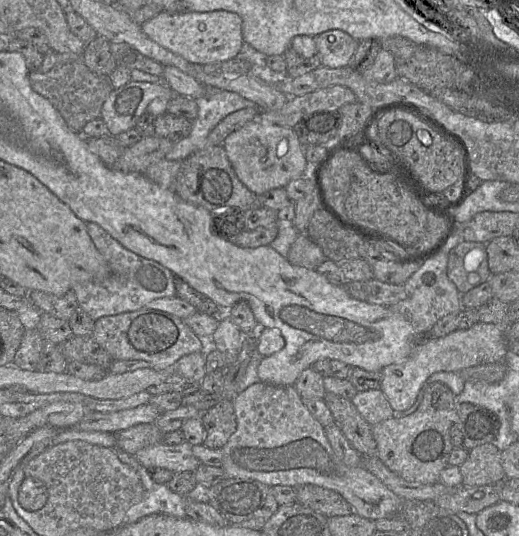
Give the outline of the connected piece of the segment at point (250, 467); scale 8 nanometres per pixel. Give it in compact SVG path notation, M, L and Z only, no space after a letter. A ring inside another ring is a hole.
M257 382L238 393L232 401L237 420L235 432L222 447L222 469L227 478L259 481L270 487L283 485L297 488L316 485L339 493L353 508L353 513L369 520L379 520L399 513L403 500L363 467L346 465L332 449L324 427L311 415L293 386L276 386Z

